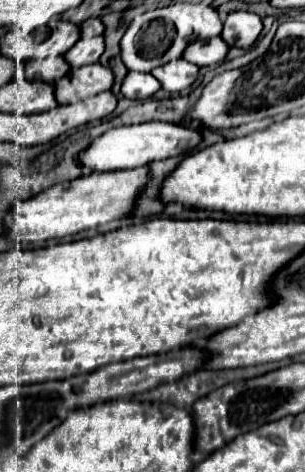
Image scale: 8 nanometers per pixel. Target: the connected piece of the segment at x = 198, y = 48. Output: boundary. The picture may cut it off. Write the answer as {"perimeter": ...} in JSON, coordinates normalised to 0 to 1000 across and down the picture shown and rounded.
{"perimeter":[[[692,78],[679,87],[633,87],[613,95],[613,112],[600,112],[607,129],[639,133],[646,142],[679,142],[725,133],[751,108],[751,95],[725,78]]]}

